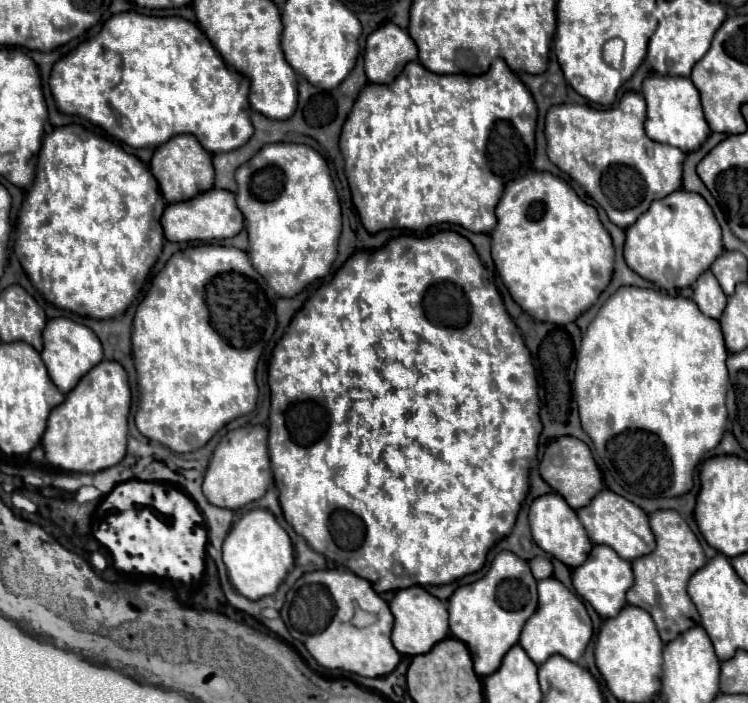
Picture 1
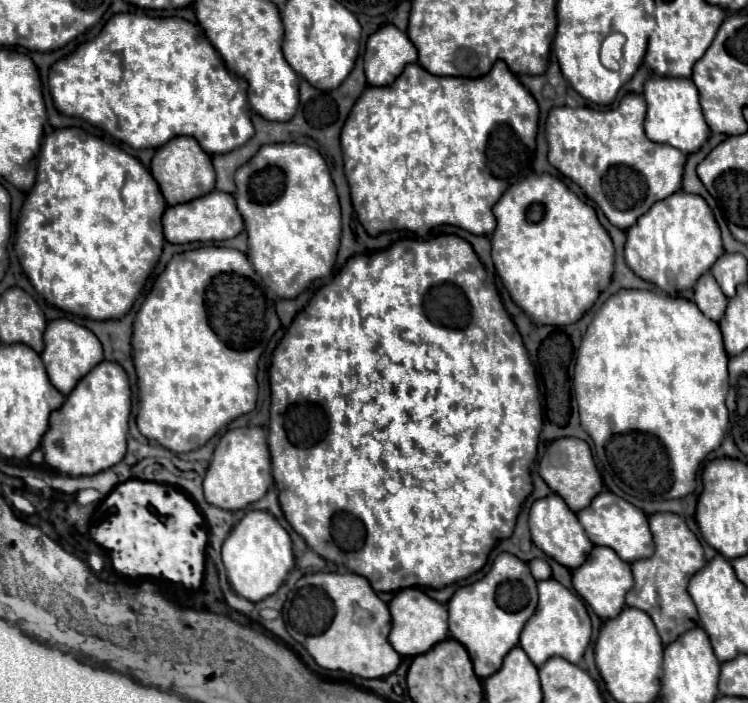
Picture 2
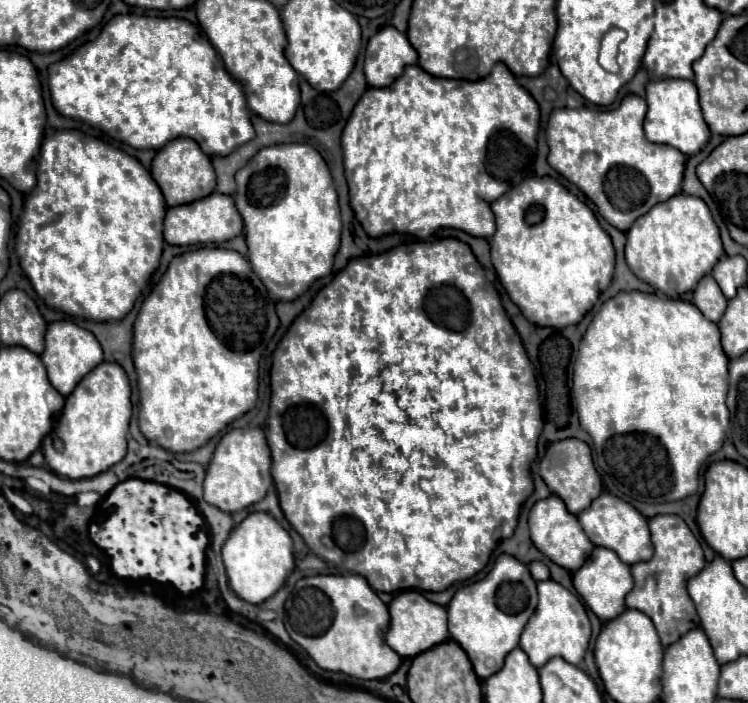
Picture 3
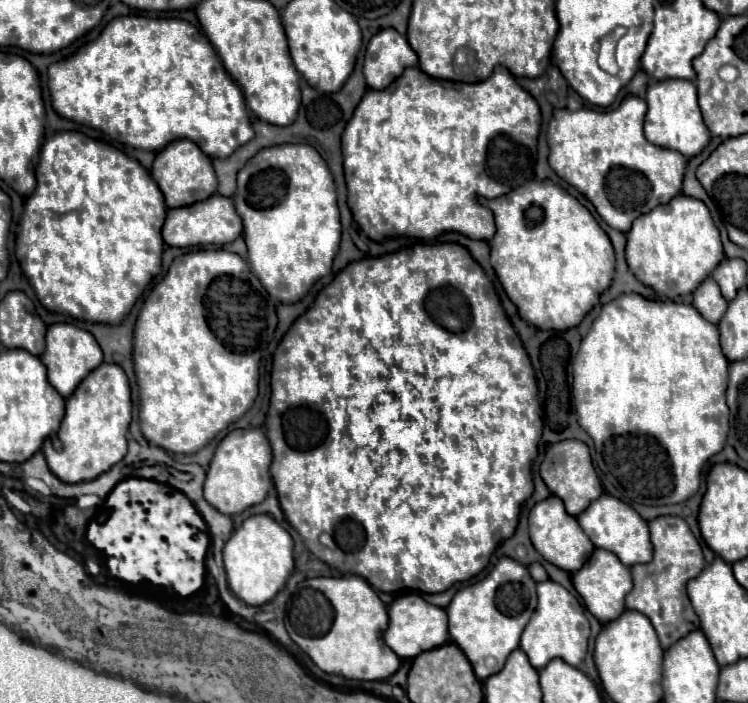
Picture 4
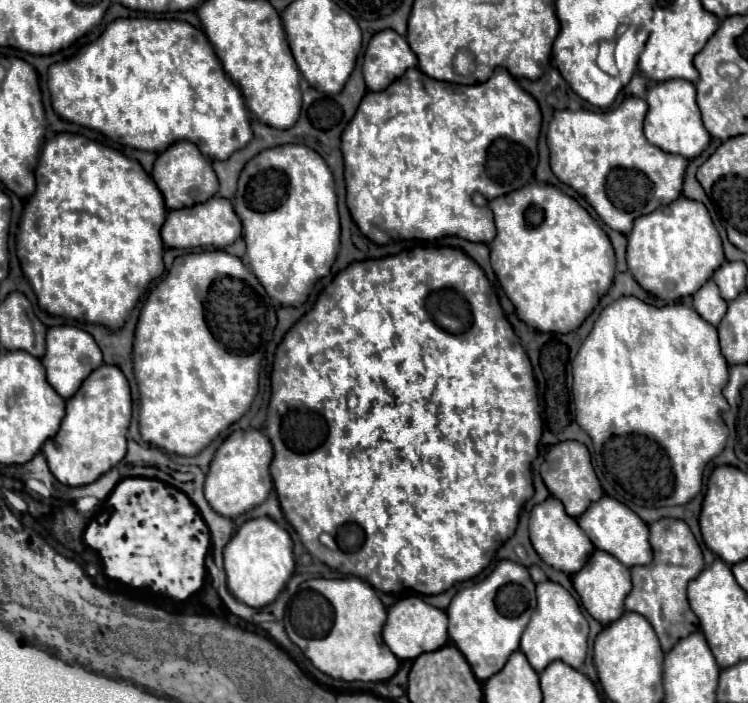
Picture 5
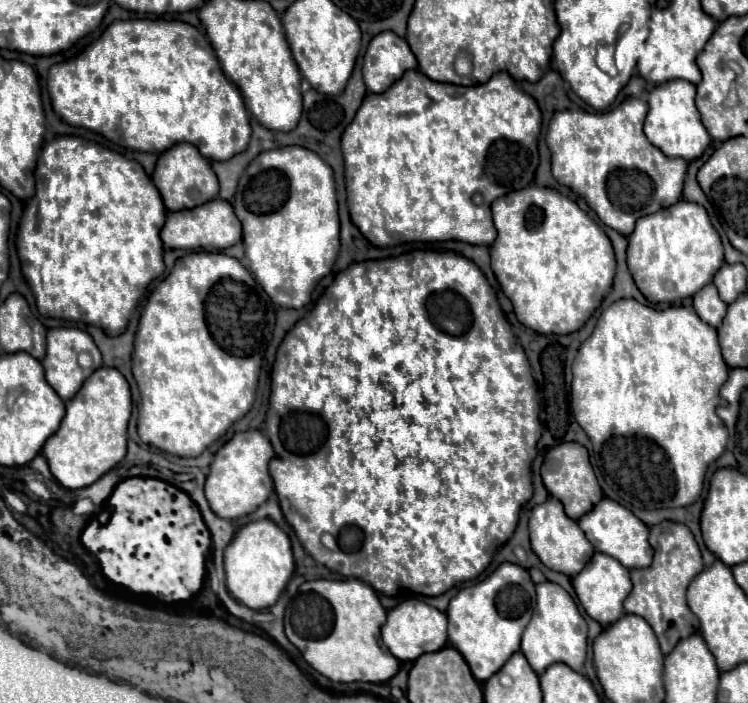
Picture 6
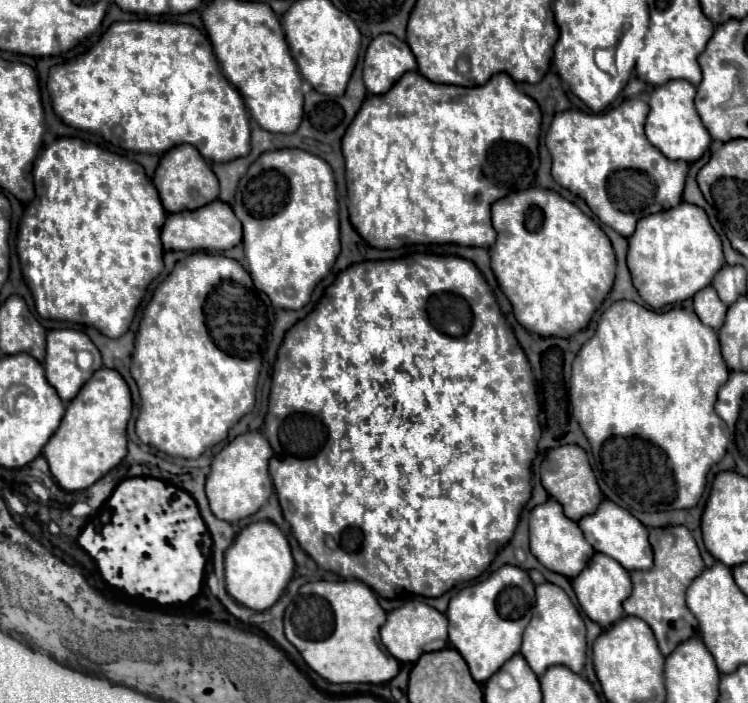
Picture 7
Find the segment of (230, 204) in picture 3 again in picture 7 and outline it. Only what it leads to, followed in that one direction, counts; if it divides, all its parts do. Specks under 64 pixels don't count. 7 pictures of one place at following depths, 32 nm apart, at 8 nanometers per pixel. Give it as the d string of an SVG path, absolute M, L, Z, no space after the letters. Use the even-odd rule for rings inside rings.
M214 200L196 210L184 210L176 214L168 214L168 220L162 228L162 244L166 250L206 250L206 252L222 252L242 242L242 228L240 220L232 208L222 202Z

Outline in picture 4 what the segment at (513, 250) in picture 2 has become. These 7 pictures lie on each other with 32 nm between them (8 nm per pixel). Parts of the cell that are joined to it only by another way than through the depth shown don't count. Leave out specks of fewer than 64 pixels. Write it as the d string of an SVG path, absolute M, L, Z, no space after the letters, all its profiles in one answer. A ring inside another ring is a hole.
M528 180L498 200L492 200L488 206L496 218L496 234L490 240L490 262L508 298L518 306L520 316L542 330L566 330L578 326L594 308L600 294L610 286L614 274L612 242L594 220L592 212L552 180Z

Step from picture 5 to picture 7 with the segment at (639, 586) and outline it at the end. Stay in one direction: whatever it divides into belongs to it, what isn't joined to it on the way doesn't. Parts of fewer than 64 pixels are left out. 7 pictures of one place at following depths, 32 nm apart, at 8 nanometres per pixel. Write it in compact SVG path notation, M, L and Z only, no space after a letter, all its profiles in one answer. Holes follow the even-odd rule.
M662 526L650 530L650 544L654 548L654 566L650 570L630 572L634 590L624 602L624 612L642 618L656 634L658 646L664 656L668 656L680 640L688 640L698 634L698 620L686 606L688 584L704 570L700 550L694 536L686 526Z

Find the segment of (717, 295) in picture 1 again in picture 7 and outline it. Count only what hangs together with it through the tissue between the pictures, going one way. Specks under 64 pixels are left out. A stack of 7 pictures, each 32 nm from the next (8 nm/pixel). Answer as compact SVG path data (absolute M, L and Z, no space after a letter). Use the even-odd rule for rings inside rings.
M706 286L694 296L694 312L704 324L708 324L714 330L718 330L720 324L724 322L726 310L728 306L718 298L718 292L714 290L714 286Z

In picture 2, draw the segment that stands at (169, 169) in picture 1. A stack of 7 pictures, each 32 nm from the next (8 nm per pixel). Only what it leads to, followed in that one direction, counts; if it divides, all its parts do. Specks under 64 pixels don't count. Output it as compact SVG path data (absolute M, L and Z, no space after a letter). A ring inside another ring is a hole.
M176 136L168 144L160 146L152 158L150 170L168 204L182 204L184 200L194 200L196 196L204 196L204 192L214 190L214 168L210 154L206 154L192 136Z

